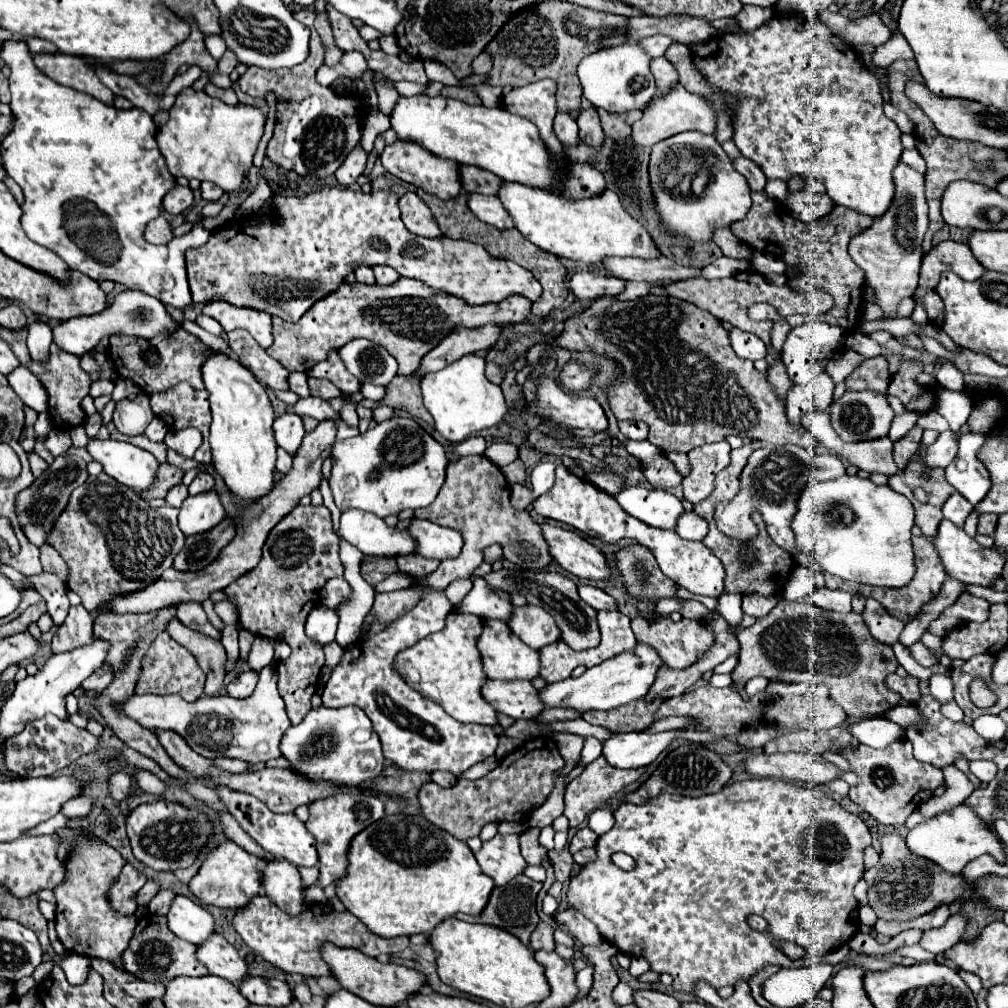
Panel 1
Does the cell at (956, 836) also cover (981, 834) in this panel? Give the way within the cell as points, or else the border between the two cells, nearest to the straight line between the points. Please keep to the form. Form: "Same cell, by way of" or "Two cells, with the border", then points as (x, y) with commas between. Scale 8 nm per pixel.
Same cell, by way of (966, 833)

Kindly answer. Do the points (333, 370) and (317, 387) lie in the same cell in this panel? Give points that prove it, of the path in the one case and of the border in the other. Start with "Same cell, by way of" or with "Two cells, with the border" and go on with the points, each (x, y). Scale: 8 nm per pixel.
Two cells, with the border (328, 380), (330, 380), (332, 384), (335, 384), (341, 390), (342, 394)

